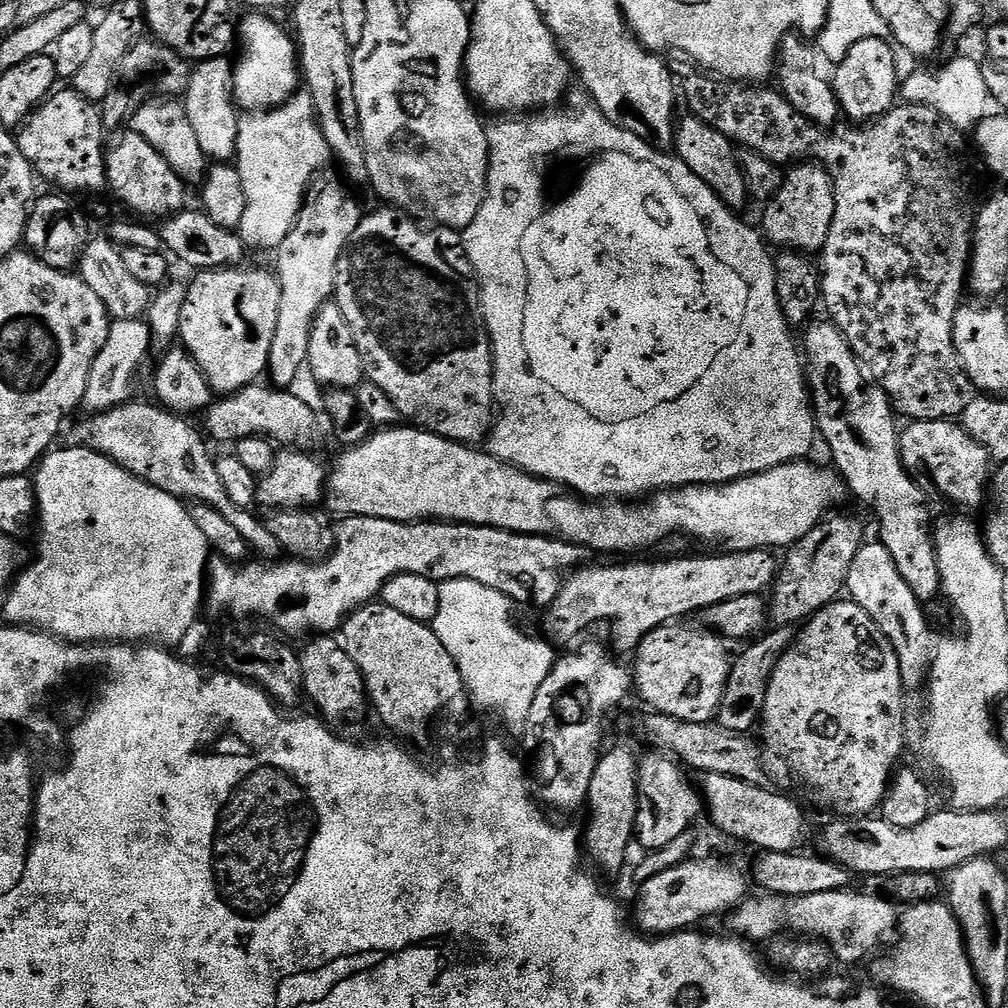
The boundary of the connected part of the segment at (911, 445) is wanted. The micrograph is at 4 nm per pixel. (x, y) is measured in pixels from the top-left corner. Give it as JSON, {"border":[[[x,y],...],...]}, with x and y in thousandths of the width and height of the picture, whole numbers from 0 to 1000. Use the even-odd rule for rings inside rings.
{"border":[[[907,417],[902,425],[892,430],[893,457],[901,468],[902,474],[916,486],[918,493],[930,492],[948,504],[968,504],[977,499],[978,485],[982,480],[982,453],[980,447],[971,440],[951,420],[942,417]]]}

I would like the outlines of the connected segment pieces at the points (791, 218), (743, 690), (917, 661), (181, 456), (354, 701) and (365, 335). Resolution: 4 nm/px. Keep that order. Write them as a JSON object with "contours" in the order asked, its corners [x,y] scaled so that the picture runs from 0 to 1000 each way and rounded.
{"contours":[[[[794,161],[781,168],[774,180],[774,188],[757,203],[758,226],[756,233],[763,243],[774,248],[795,252],[813,251],[823,232],[823,220],[827,220],[829,188],[821,172],[809,161]]],[[[785,622],[770,623],[765,626],[759,626],[753,633],[747,634],[741,640],[743,643],[734,652],[726,655],[726,664],[714,697],[712,717],[715,722],[725,722],[728,726],[742,728],[747,725],[745,722],[749,718],[751,721],[755,717],[762,675],[766,671],[768,661],[774,656],[775,649],[788,635],[788,627]]],[[[858,538],[851,550],[847,550],[847,558],[843,558],[839,587],[845,598],[855,601],[855,605],[863,609],[863,617],[867,617],[867,621],[871,621],[871,625],[879,629],[879,637],[887,641],[898,684],[916,684],[920,680],[921,669],[925,666],[925,625],[917,609],[918,600],[907,589],[907,585],[899,581],[895,569],[891,569],[891,562],[887,562],[887,554],[883,554],[883,546],[879,546],[877,540]]],[[[133,398],[118,401],[105,409],[92,410],[86,414],[87,417],[81,418],[79,429],[83,432],[82,443],[108,452],[114,460],[121,461],[138,476],[144,476],[149,482],[174,492],[180,498],[210,503],[240,530],[255,553],[266,558],[273,557],[280,548],[276,534],[268,530],[265,519],[259,513],[257,516],[253,507],[236,503],[228,490],[224,490],[224,482],[220,482],[220,477],[216,475],[214,456],[206,449],[200,429],[198,434],[197,427],[186,421],[184,414],[160,402]]],[[[313,629],[307,635],[310,636],[302,644],[299,642],[296,647],[300,661],[302,690],[310,693],[311,700],[314,702],[313,705],[330,719],[349,718],[352,714],[359,713],[361,698],[363,702],[363,688],[361,674],[355,661],[351,661],[351,653],[347,653],[347,649],[339,645],[332,630]]],[[[376,204],[369,211],[358,213],[355,228],[345,237],[345,242],[339,248],[339,256],[335,256],[333,269],[333,289],[331,300],[343,312],[343,319],[347,319],[347,327],[351,331],[351,339],[355,343],[355,351],[359,355],[362,374],[374,381],[397,409],[402,418],[412,424],[435,431],[443,437],[453,437],[456,440],[475,441],[475,437],[485,436],[490,420],[490,390],[488,387],[488,340],[484,329],[480,326],[477,311],[474,309],[476,287],[470,277],[468,262],[460,247],[459,233],[451,226],[422,224],[412,218],[404,210],[388,204]]]]}

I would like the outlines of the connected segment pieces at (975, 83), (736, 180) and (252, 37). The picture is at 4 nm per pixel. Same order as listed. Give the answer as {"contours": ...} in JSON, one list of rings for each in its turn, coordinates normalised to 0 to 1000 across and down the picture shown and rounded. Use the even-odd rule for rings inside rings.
{"contours":[[[[952,56],[949,60],[942,61],[938,67],[931,68],[929,79],[925,75],[917,79],[916,70],[910,69],[903,73],[903,77],[895,80],[891,91],[903,103],[923,100],[925,106],[931,109],[931,113],[935,113],[935,117],[946,121],[946,125],[953,129],[967,128],[973,120],[993,110],[992,102],[985,97],[978,85],[973,61],[963,60],[960,56]]],[[[683,113],[680,116],[680,119],[676,118],[669,127],[670,154],[686,171],[692,173],[692,177],[696,177],[696,181],[700,181],[704,188],[708,188],[708,192],[717,202],[727,208],[734,208],[738,201],[743,201],[744,195],[734,168],[731,148],[726,140],[721,139],[715,131],[708,129],[691,115]]],[[[246,14],[236,24],[236,48],[238,44],[238,61],[235,59],[230,72],[230,89],[232,98],[242,109],[265,109],[277,106],[293,94],[300,83],[300,72],[296,63],[296,49],[291,37],[286,36],[269,20],[266,14]]]]}

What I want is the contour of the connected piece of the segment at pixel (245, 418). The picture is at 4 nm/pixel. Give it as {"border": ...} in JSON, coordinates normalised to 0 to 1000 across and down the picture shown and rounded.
{"border":[[[247,381],[236,389],[227,390],[211,398],[203,408],[205,432],[214,437],[233,438],[245,433],[261,433],[278,442],[293,442],[302,446],[313,433],[317,417],[313,407],[288,387],[261,381]]]}

